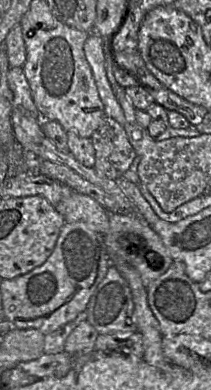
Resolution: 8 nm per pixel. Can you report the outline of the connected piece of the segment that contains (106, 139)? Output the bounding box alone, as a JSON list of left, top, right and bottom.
[90,115,137,180]

